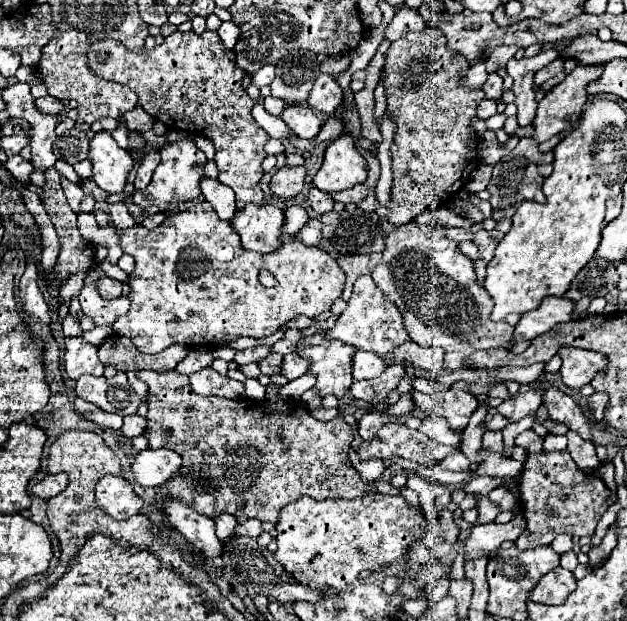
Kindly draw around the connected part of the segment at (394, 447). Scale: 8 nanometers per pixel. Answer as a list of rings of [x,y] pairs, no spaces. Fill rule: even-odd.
[[[388,422],[384,424],[378,434],[368,440],[368,442],[362,442],[360,446],[360,458],[362,460],[368,460],[368,458],[382,458],[382,460],[388,460],[390,456],[402,456],[402,458],[408,458],[416,464],[422,464],[422,466],[446,466],[450,464],[450,470],[458,470],[458,456],[454,450],[458,448],[450,448],[450,446],[442,446],[434,440],[430,440],[426,434],[422,434],[420,430],[412,430],[408,428],[406,424],[400,424],[400,422]],[[456,462],[456,464],[454,464]]]

